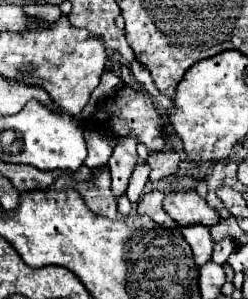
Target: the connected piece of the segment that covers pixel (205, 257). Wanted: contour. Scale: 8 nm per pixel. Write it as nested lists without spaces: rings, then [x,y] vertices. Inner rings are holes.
[[[183,226],[181,228],[183,238],[189,242],[193,250],[193,258],[197,264],[205,264],[211,260],[211,250],[213,250],[213,240],[209,236],[209,228],[205,226]]]

